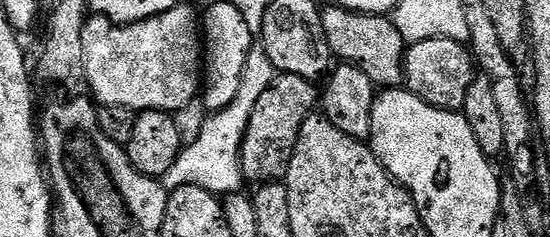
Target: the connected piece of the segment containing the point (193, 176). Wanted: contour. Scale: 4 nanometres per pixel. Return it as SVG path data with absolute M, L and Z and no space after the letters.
M259 40L254 41L253 47L250 48L250 54L247 56L246 67L243 68L239 92L236 93L235 98L227 107L217 113L210 113L209 119L203 124L203 132L199 135L199 140L195 140L195 144L182 149L181 154L175 160L175 164L171 164L171 168L165 173L163 185L166 191L172 192L181 186L198 186L212 194L224 196L236 194L242 189L241 145L245 139L247 124L251 120L251 112L255 112L255 103L259 101L259 96L263 96L267 84L271 84L274 73L271 56L267 56L267 48L263 48L263 44Z

